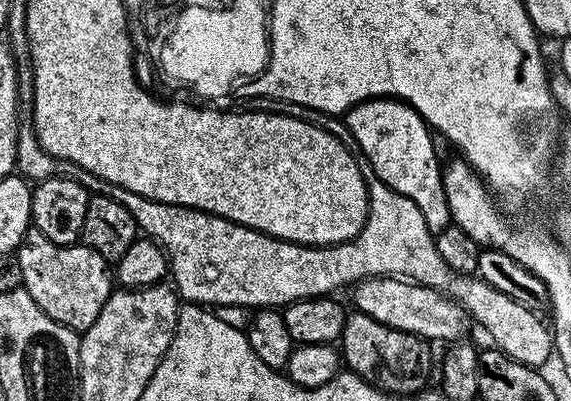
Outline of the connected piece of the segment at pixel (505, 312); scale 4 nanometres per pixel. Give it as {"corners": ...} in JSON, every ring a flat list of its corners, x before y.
{"corners":[[22,67,18,70,18,79,17,79,17,163,16,169,17,172,30,181,39,181,44,178,50,177,67,177,72,179,76,183,80,183,80,187,84,187,87,193,96,196,96,197,107,197,112,199,116,203,120,203,120,207,125,207,128,212,132,215,132,219,135,223,138,224,139,230,145,236,149,237,152,241,157,241,159,245,162,246,163,251,166,253,166,260,168,262,168,273,172,278,173,288,176,290,179,298,183,302,193,303,195,305,201,305,203,307,218,307,214,305,247,305,250,308,250,311,257,311,259,309,269,309,271,307,285,307,291,305,294,301,303,301,309,297,324,297,327,295,337,294,337,289,342,289,345,285,353,286,355,283,360,281,366,281,369,277,401,277,408,281,413,281,416,285,426,285,430,289,435,289,437,293,444,293,447,297,451,297,454,302,458,305,461,305,463,309,466,310,469,320,474,321,478,325,482,325,482,329,491,337,493,344,497,348,501,349,502,352,506,353,512,359,516,359,520,363,525,365,533,365,535,367,542,367,542,364,545,363,549,357,552,357,552,354,555,352,554,339,551,333,551,330,548,328,547,322,546,325,541,321,539,314,533,309,528,307,520,307,520,303,516,303,512,299,508,299,508,295,504,295,500,291,496,291,492,287,488,287,488,283,484,283,477,275,463,275,457,273,448,267,448,263,441,258,440,252,437,250,437,243,435,241,435,234,430,232,430,228,426,225,427,214,424,212,423,206,419,204,415,198,405,197,400,195,394,190,394,186,386,185,374,172,370,171,365,174,366,178,366,191,370,195,370,210,366,216,366,225,362,228,358,234,351,241,344,241,341,245,298,245,295,241,281,241,278,237,269,237,266,233,261,233,255,229,249,229,244,227,240,223,232,223,228,219,223,217,217,217,211,213,206,213,202,209,191,209,189,205,173,205,172,203,160,203,159,201,153,201,148,199,144,195,136,195,132,191,128,191,124,187,116,187,116,183,108,183,104,179,100,179,96,175,92,175,88,171,84,171,84,167,76,167,76,163,68,163,68,159,56,159,51,153,44,151,38,143,38,136,35,133,34,129,34,103,35,103,35,75,34,70,29,67]]}

